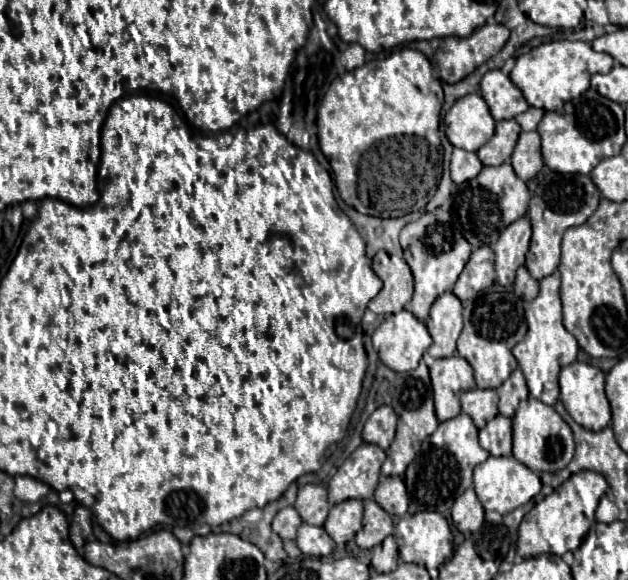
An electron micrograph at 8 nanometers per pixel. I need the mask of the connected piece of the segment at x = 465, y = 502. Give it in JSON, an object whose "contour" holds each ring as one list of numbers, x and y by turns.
{"contour":[[465,490,453,504,451,508,451,518,453,524,459,532,469,534,481,528,483,524,483,506,475,494,475,490]]}

